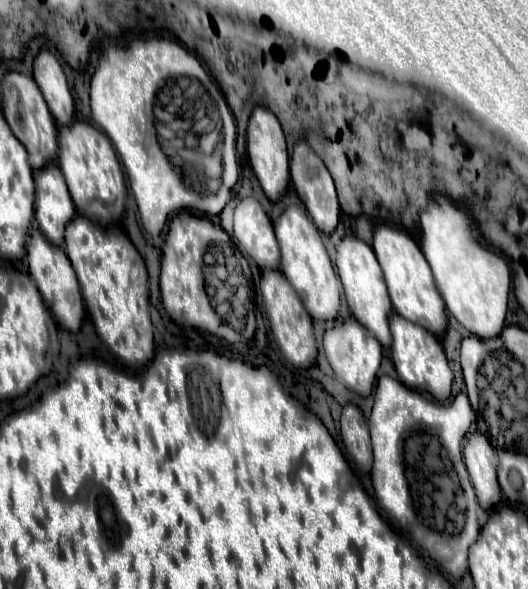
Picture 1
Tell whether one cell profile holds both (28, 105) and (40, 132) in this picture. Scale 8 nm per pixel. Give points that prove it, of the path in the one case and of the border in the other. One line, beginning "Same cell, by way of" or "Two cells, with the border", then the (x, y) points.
Same cell, by way of (33, 127)

